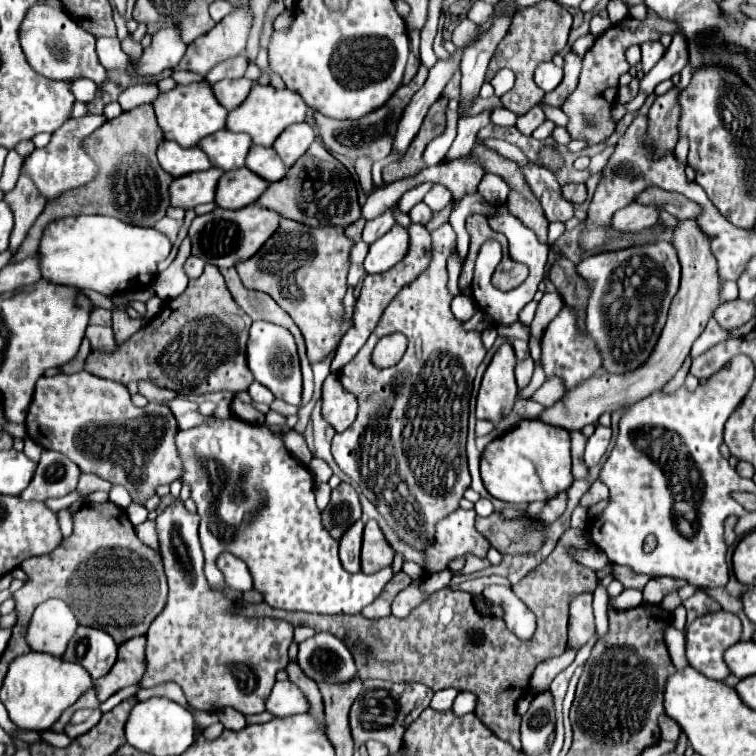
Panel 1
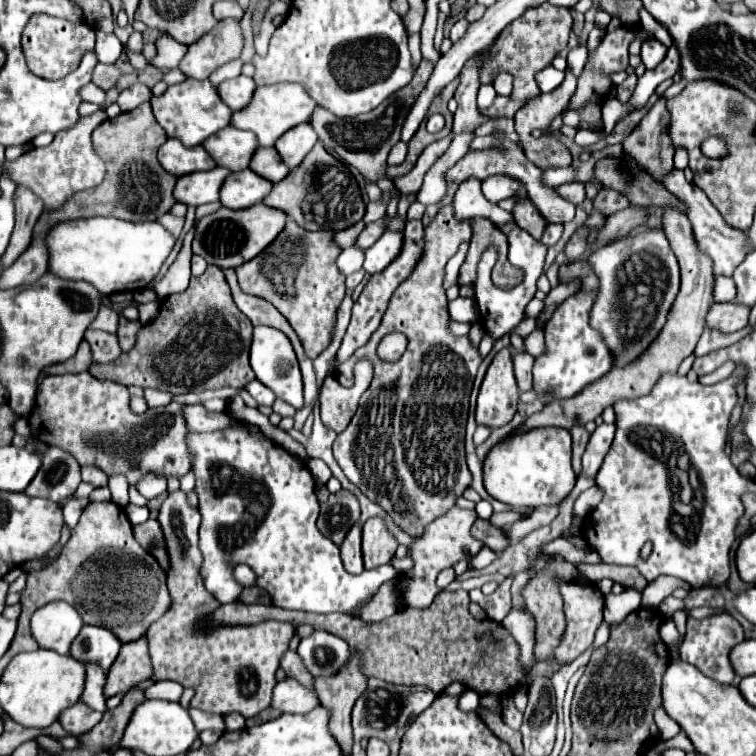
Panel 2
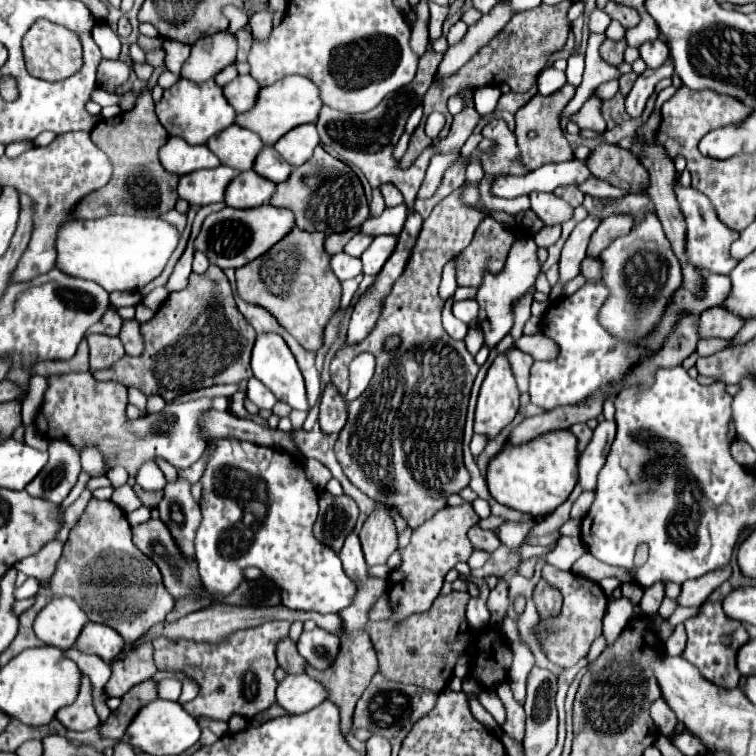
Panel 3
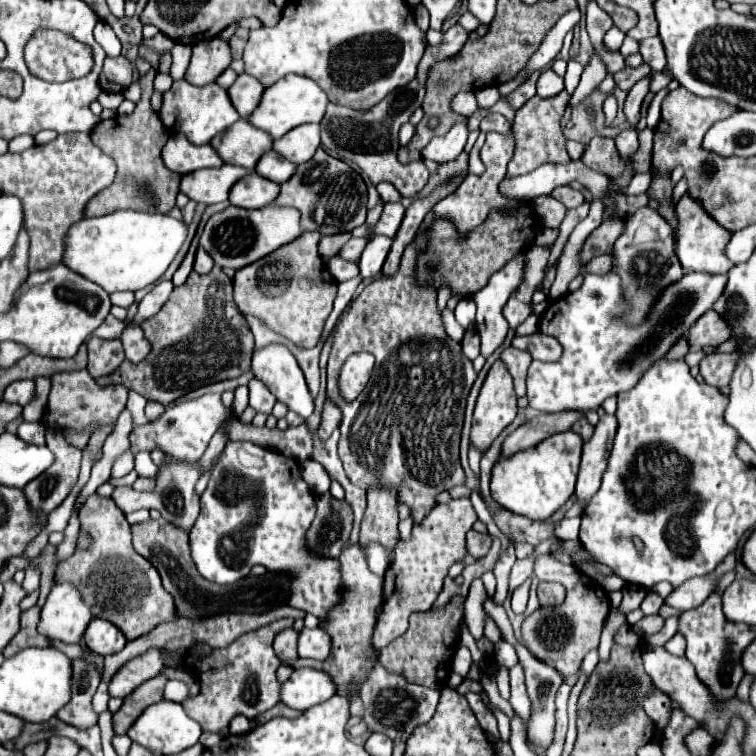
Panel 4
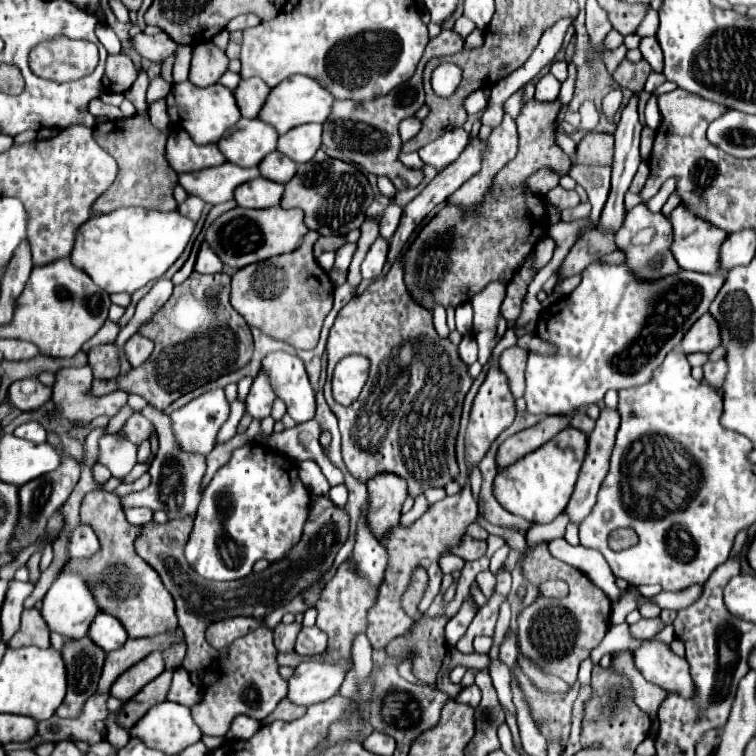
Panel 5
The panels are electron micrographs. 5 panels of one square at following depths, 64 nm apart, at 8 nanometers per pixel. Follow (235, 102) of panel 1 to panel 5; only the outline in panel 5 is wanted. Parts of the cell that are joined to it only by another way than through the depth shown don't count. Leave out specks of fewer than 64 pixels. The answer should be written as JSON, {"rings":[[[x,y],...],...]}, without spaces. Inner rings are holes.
{"rings":[[[260,78],[242,80],[236,88],[236,100],[240,100],[240,112],[244,112],[244,118],[256,118],[262,110],[262,106],[268,100],[270,86],[264,84]]]}

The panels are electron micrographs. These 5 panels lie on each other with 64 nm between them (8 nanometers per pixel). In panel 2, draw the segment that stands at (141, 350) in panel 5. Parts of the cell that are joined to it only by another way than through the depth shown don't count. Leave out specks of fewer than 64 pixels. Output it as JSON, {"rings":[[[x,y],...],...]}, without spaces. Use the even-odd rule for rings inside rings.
{"rings":[[[120,316],[120,326],[118,326],[118,340],[120,340],[120,348],[124,352],[130,352],[136,346],[136,334],[140,330],[140,322],[138,320],[126,320],[124,316]]]}

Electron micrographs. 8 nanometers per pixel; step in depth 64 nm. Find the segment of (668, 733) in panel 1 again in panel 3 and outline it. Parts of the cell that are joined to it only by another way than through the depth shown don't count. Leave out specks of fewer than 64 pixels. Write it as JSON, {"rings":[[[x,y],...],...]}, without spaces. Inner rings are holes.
{"rings":[[[658,698],[652,702],[650,716],[652,716],[656,728],[660,730],[660,734],[664,734],[664,736],[668,736],[668,732],[672,732],[672,728],[676,726],[676,716],[664,698]]]}

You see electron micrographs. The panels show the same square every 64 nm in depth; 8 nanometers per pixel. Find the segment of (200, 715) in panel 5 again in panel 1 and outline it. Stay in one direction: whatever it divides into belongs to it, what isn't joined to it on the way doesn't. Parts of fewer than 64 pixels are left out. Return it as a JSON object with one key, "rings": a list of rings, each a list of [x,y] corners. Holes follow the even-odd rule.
{"rings":[[[180,496],[174,498],[172,504],[160,514],[158,536],[170,594],[166,608],[146,632],[146,674],[140,684],[142,688],[150,688],[162,682],[176,682],[182,686],[188,704],[198,710],[218,712],[222,708],[236,708],[244,716],[260,714],[266,710],[266,700],[276,682],[276,672],[284,670],[284,664],[288,664],[288,646],[294,640],[294,628],[284,620],[244,620],[242,616],[228,616],[232,602],[224,600],[224,596],[218,592],[212,592],[204,580],[204,556],[198,540],[198,522],[200,516],[188,512]]]}

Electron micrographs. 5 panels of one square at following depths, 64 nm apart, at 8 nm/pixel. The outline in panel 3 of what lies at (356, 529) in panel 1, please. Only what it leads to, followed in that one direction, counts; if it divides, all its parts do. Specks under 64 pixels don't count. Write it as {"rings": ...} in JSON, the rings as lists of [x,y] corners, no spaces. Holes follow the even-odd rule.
{"rings":[[[350,534],[348,540],[344,542],[342,550],[340,550],[340,560],[344,564],[344,572],[348,578],[352,578],[356,582],[356,596],[352,600],[350,606],[346,606],[344,610],[338,612],[340,620],[342,620],[342,632],[340,632],[340,650],[336,660],[326,668],[326,670],[314,670],[308,666],[308,674],[316,676],[330,692],[328,700],[336,700],[336,704],[340,704],[340,724],[344,724],[344,734],[352,728],[352,712],[356,706],[356,700],[362,696],[364,688],[370,684],[372,676],[378,672],[378,660],[376,660],[376,652],[374,652],[374,644],[368,638],[368,612],[374,606],[374,602],[386,592],[386,580],[382,578],[372,578],[368,574],[368,564],[364,560],[362,548],[360,548],[360,540],[356,534]]]}

